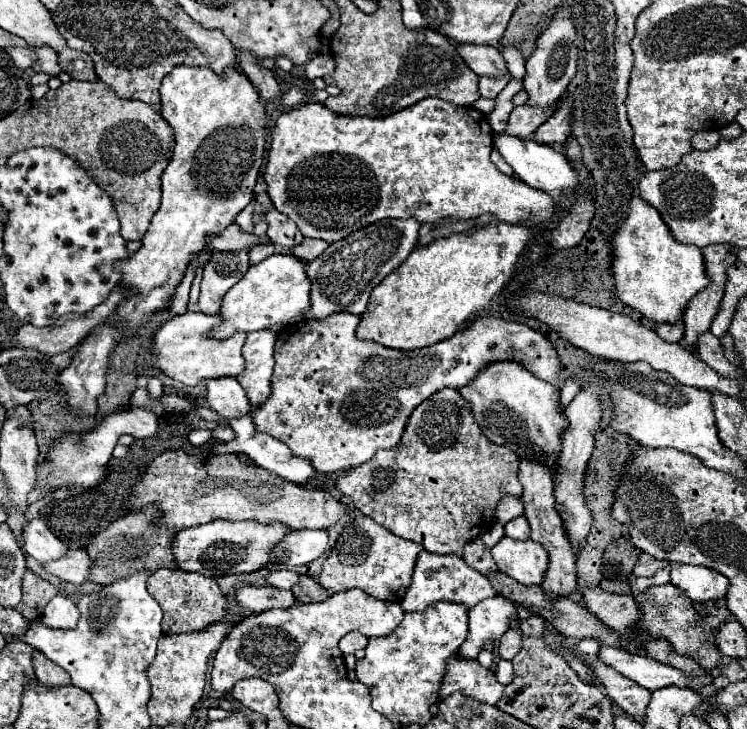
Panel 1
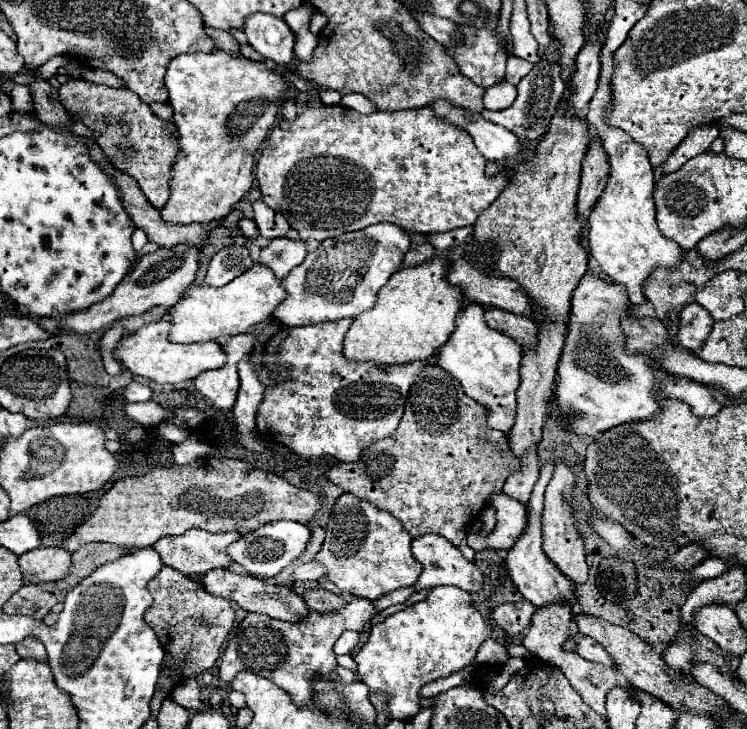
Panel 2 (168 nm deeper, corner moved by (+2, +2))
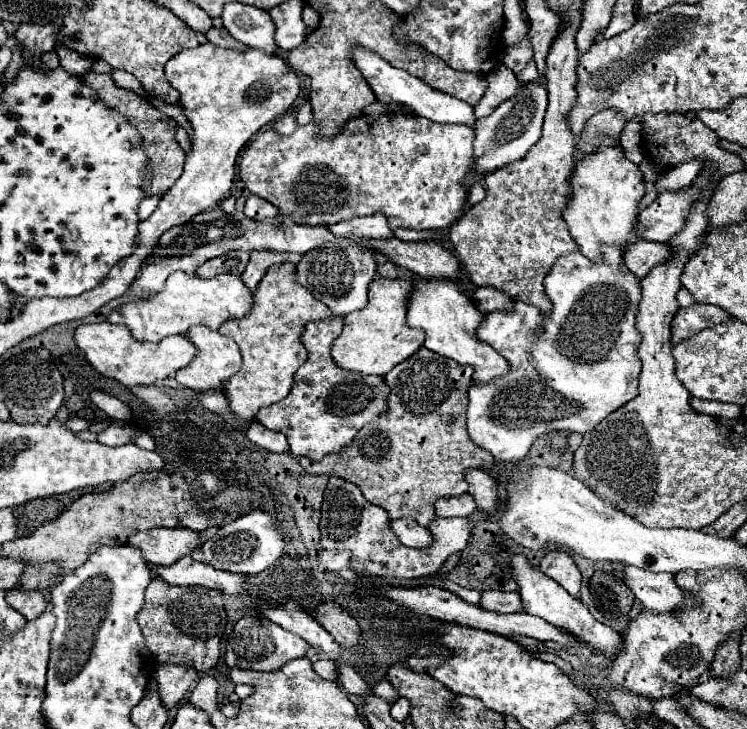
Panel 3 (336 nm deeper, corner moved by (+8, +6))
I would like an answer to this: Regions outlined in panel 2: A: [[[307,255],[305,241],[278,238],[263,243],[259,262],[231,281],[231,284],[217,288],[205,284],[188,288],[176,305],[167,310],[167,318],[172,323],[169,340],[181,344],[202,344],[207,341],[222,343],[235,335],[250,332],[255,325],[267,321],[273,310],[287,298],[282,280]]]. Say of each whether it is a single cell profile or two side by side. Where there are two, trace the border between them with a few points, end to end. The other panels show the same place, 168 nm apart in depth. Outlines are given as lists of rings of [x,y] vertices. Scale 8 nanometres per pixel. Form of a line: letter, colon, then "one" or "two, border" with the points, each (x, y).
A: two, border (257, 262), (265, 264), (278, 278), (282, 279)

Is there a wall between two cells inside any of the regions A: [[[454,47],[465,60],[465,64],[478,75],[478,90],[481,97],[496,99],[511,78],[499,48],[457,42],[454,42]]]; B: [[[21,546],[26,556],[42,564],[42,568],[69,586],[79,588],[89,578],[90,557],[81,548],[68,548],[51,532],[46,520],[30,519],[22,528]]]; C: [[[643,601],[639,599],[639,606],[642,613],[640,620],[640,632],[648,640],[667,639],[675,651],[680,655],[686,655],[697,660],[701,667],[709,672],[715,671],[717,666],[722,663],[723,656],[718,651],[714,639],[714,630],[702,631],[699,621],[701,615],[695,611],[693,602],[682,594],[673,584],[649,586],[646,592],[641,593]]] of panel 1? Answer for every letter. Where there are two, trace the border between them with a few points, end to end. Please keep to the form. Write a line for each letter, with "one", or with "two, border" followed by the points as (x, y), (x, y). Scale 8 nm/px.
A: two, border (507, 74), (492, 76), (478, 76)
B: two, border (68, 548), (59, 558), (42, 564)
C: one

